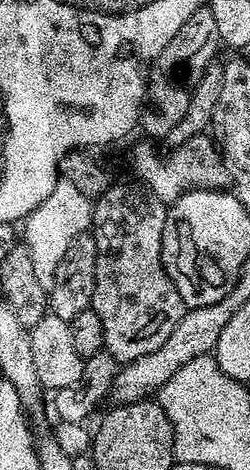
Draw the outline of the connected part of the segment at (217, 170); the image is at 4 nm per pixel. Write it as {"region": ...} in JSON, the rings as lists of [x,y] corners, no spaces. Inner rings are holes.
{"region":[[[209,134],[192,137],[165,153],[161,155],[150,143],[138,143],[130,151],[130,167],[139,179],[135,180],[161,203],[175,203],[185,191],[221,191],[231,186],[231,168]]]}

